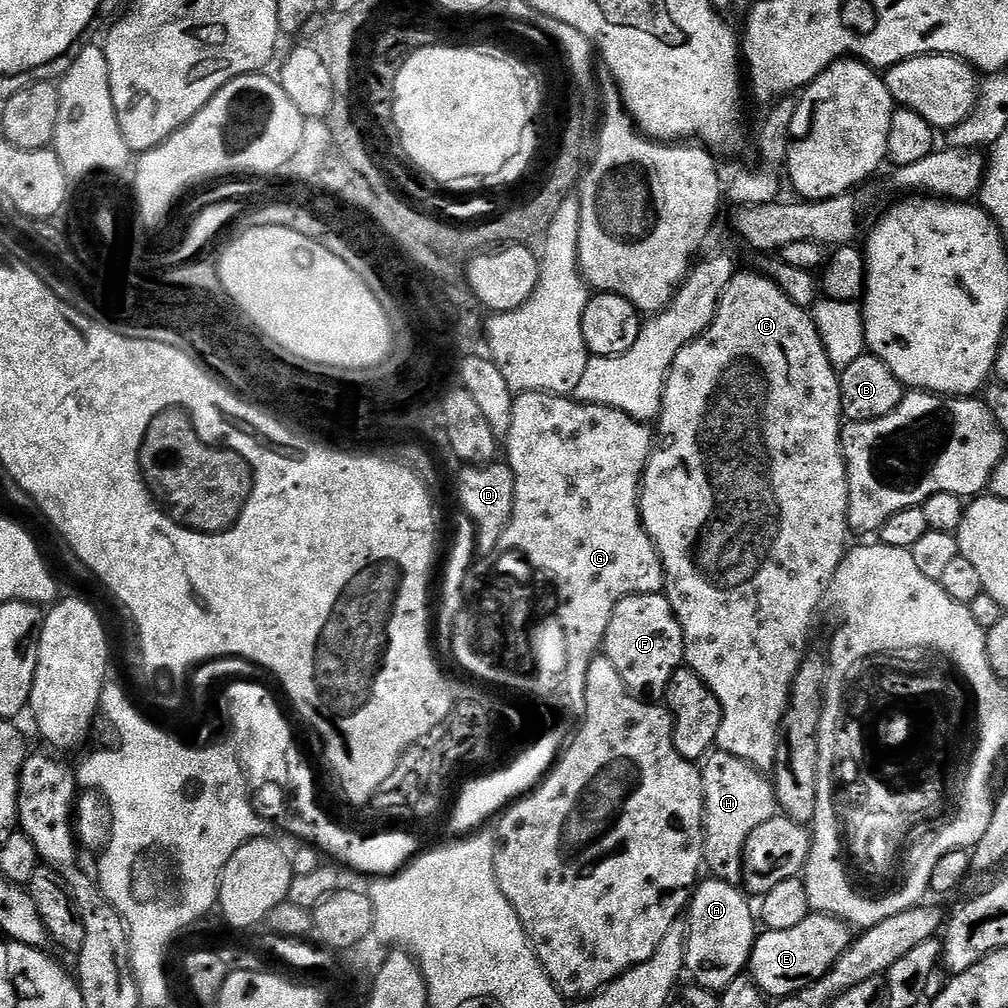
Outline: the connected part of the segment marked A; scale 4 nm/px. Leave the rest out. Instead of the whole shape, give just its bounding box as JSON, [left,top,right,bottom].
[684,878,758,994]

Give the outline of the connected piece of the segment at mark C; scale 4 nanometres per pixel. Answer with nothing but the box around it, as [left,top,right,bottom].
[639,271,850,770]

